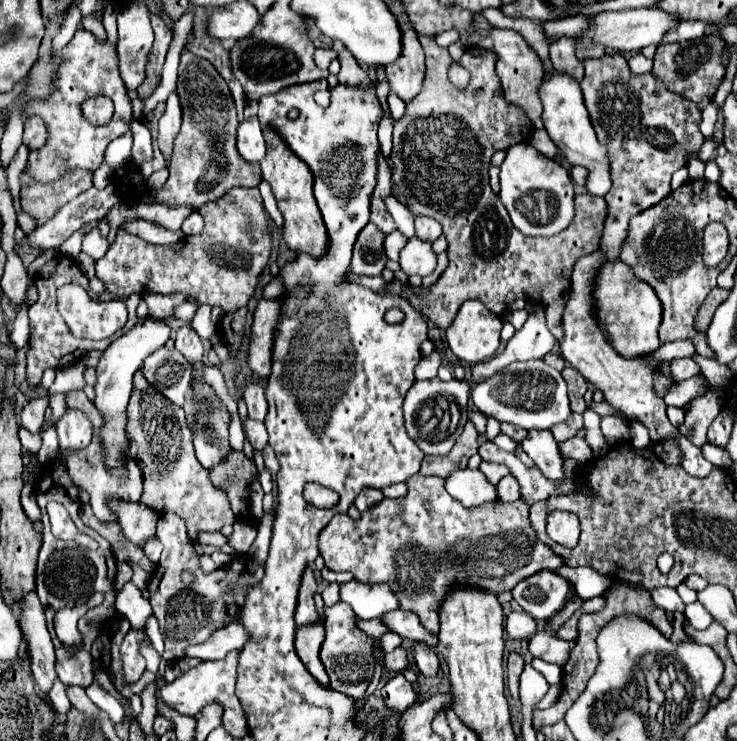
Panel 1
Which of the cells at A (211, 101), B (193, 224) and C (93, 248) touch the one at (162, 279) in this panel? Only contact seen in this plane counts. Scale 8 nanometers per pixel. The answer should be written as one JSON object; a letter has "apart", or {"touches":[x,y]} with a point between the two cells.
{"A":{"touches":[226,192]},"B":{"touches":[202,228]},"C":{"touches":[104,254]}}

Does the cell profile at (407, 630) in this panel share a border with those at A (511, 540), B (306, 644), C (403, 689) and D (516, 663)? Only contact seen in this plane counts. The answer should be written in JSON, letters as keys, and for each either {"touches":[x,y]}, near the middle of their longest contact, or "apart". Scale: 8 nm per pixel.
{"A":{"touches":[419,620]},"B":"apart","C":"apart","D":"apart"}

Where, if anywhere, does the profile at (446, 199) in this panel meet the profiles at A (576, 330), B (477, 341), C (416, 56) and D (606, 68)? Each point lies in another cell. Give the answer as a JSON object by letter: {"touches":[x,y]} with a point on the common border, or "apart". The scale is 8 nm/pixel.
{"A":{"touches":[569,292]},"B":{"touches":[479,302]},"C":{"touches":[425,68]},"D":{"touches":[605,222]}}

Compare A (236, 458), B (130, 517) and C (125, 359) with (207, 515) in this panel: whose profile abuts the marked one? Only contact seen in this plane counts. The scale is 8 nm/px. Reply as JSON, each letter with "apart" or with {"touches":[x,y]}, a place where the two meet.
{"A":{"touches":[223,492]},"B":{"touches":[149,506]},"C":{"touches":[127,411]}}

